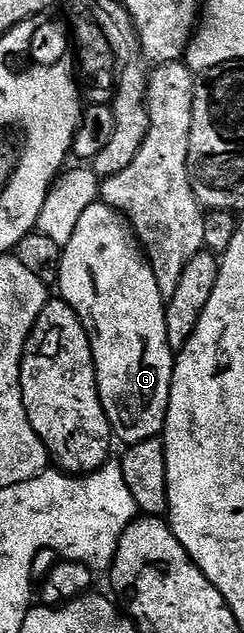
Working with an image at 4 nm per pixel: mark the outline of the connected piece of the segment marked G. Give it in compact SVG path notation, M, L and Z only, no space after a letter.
M101 201L84 209L76 225L76 233L72 233L72 241L62 248L56 287L62 290L59 291L60 297L73 309L76 317L80 317L88 333L100 401L111 432L117 438L119 435L126 445L159 438L166 428L176 352L168 345L166 303L160 293L160 285L156 285L156 273L152 273L146 252L119 211Z

